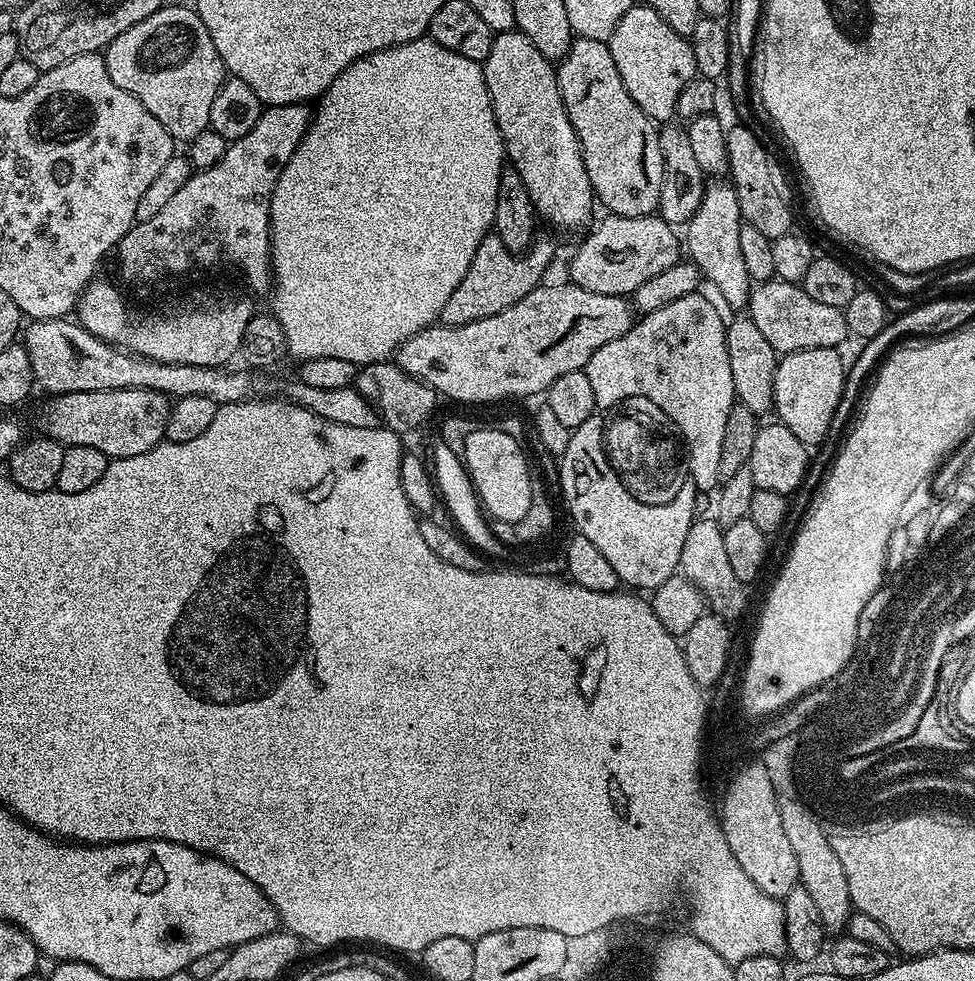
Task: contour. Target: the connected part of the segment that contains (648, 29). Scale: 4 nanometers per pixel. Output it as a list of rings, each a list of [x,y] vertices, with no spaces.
[[[633,3],[622,22],[614,26],[614,34],[606,41],[610,54],[614,54],[614,66],[622,74],[622,86],[638,102],[638,106],[653,122],[668,122],[676,116],[678,94],[686,90],[686,82],[696,79],[694,50],[689,37],[680,36],[665,20],[640,3]]]

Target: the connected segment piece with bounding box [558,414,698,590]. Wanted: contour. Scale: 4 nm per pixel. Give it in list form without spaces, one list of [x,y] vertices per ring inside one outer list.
[[[600,414],[586,418],[582,426],[572,429],[570,446],[566,446],[558,458],[564,504],[576,523],[575,531],[598,546],[606,562],[614,566],[614,574],[618,574],[621,582],[632,590],[654,590],[662,586],[666,578],[677,575],[682,545],[686,542],[686,534],[690,534],[694,519],[692,511],[696,508],[697,486],[687,484],[684,492],[680,492],[680,500],[676,500],[676,504],[668,504],[668,508],[644,508],[644,504],[636,504],[636,500],[616,484],[616,476],[608,472],[608,464],[604,464],[604,456],[600,456],[600,439]]]

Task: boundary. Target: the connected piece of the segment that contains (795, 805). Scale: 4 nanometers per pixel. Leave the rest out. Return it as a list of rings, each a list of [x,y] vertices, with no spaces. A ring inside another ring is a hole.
[[[797,791],[784,792],[779,797],[782,826],[786,830],[786,838],[789,839],[790,846],[794,846],[794,856],[798,858],[799,887],[806,889],[810,898],[814,898],[825,933],[843,933],[848,927],[848,920],[852,917],[854,909],[850,898],[850,886],[846,886],[846,870],[842,870],[842,861],[838,858],[838,854],[834,854],[834,846],[830,846],[830,835],[825,840],[810,840],[806,834],[806,828],[810,832],[826,831],[821,817],[799,800]],[[813,818],[814,822],[812,822]]]

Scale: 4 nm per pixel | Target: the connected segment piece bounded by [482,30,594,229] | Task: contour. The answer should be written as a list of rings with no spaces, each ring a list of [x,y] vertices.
[[[513,30],[493,35],[490,54],[482,61],[482,67],[494,118],[504,136],[507,163],[522,174],[537,217],[549,220],[556,228],[587,229],[592,204],[594,208],[590,174],[586,174],[578,134],[570,126],[558,90],[553,61],[538,54],[526,34]]]

